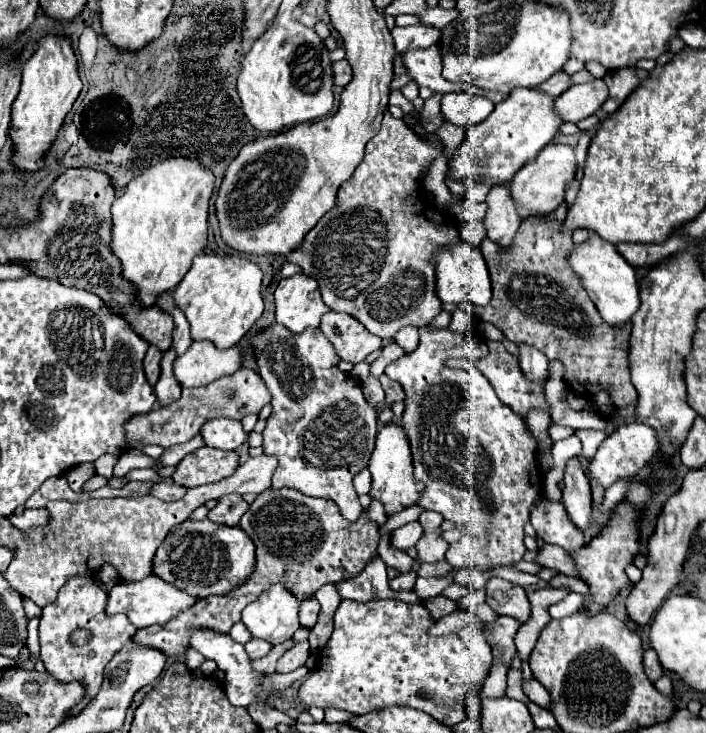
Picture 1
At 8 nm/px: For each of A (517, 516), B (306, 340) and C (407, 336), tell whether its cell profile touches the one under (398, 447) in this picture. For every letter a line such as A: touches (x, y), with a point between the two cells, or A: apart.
A: touches (412, 461)
B: touches (374, 445)
C: apart

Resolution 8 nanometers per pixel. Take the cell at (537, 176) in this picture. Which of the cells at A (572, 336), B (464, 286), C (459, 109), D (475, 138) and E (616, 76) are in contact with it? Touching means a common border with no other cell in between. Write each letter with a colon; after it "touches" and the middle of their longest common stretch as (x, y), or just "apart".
A: touches (536, 215)
B: apart
C: apart
D: touches (530, 160)
E: apart

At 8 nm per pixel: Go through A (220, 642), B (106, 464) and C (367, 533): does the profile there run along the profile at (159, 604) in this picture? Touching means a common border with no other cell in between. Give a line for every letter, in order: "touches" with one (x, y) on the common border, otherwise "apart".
A: apart
B: apart
C: touches (168, 620)

